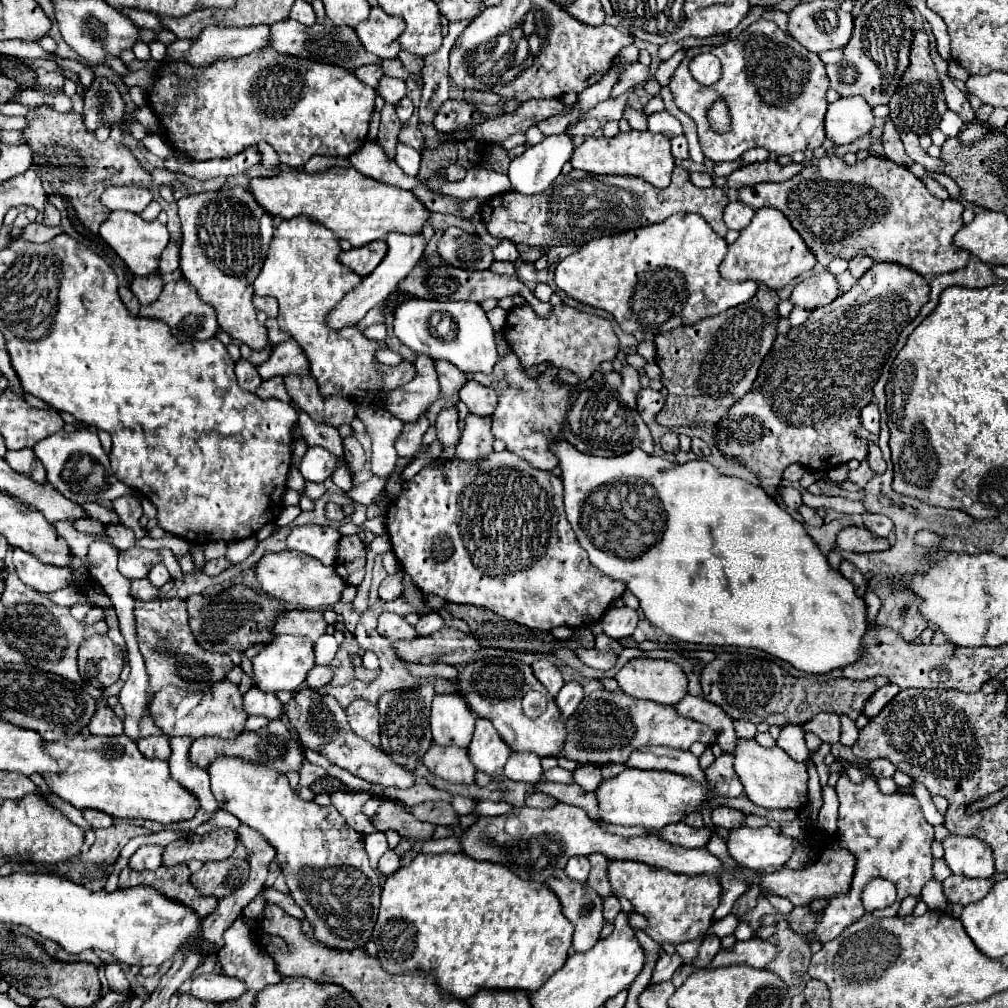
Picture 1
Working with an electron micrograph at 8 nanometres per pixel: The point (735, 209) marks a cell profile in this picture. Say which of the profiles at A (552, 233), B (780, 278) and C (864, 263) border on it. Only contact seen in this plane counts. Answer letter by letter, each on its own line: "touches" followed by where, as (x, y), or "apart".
A: touches (723, 218)
B: touches (749, 222)
C: apart

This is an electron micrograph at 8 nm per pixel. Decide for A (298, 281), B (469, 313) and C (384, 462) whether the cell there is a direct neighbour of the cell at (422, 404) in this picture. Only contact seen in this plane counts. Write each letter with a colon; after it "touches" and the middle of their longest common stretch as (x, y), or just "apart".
A: touches (406, 383)
B: touches (426, 356)
C: touches (393, 414)

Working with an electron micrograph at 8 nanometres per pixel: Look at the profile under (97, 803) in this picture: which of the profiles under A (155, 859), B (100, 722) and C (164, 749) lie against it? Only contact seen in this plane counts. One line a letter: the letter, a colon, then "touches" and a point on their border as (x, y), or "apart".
A: apart
B: touches (106, 735)
C: touches (148, 757)

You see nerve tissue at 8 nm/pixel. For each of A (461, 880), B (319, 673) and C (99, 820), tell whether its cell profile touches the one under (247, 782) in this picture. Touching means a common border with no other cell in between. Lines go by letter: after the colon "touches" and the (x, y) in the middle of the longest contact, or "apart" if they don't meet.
A: touches (378, 909)
B: apart
C: apart

